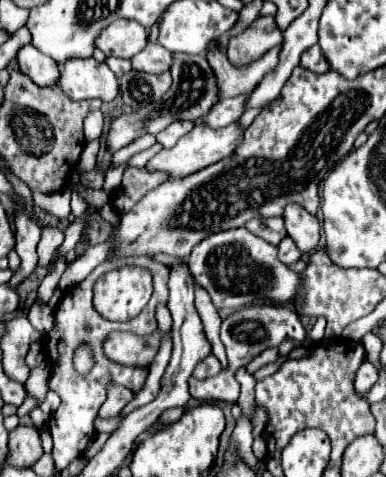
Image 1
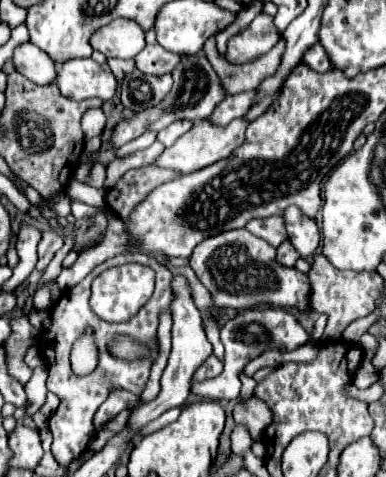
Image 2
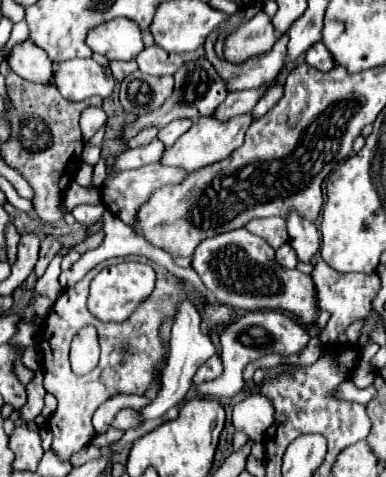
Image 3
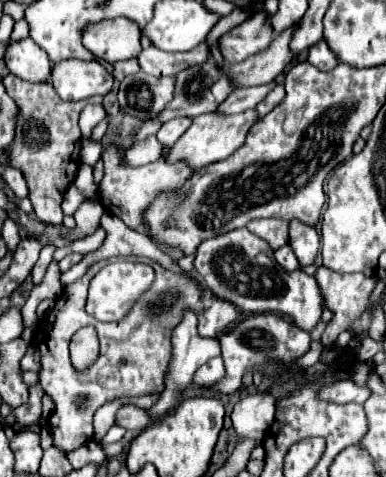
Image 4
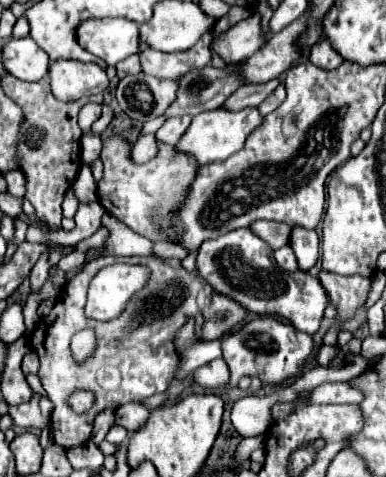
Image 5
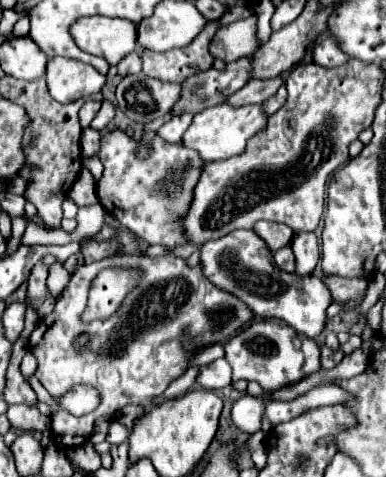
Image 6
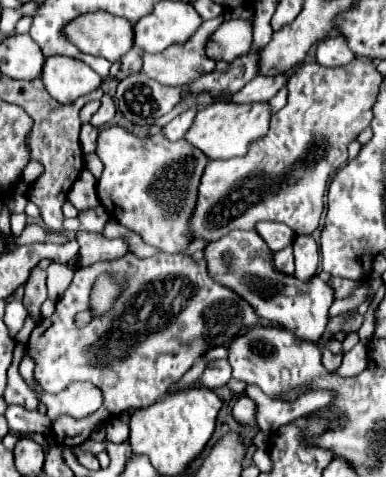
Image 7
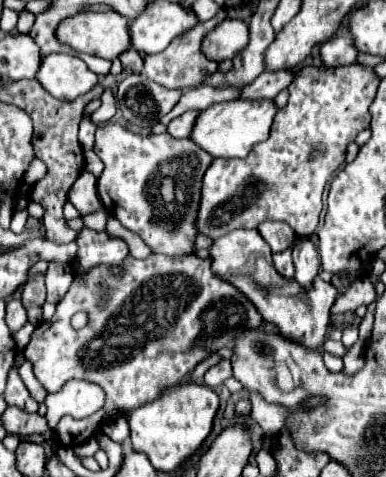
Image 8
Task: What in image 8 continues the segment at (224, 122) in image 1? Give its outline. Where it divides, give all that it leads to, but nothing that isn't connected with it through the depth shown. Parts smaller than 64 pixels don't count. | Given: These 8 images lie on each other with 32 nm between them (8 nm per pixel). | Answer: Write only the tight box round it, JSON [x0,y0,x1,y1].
[240,70,292,100]

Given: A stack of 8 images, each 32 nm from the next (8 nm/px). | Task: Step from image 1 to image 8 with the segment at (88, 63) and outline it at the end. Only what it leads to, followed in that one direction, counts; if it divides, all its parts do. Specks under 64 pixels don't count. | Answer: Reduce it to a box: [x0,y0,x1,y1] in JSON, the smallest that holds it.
[36,54,98,102]

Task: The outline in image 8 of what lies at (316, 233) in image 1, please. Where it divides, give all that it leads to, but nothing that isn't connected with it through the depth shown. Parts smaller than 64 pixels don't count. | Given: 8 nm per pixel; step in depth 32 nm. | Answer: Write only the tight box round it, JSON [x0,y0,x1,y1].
[294,238,320,288]

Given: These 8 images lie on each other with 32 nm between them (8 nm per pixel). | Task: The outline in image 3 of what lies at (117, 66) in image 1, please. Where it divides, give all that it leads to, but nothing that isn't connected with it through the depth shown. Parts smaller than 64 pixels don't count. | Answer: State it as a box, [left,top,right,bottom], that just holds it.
[110,60,136,80]

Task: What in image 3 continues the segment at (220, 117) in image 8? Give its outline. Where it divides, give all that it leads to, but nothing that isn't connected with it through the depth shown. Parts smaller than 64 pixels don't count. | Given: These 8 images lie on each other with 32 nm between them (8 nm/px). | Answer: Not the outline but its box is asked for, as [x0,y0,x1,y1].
[160,114,252,172]

